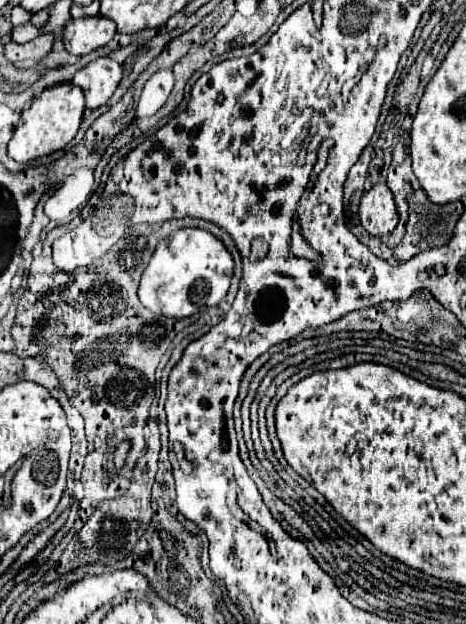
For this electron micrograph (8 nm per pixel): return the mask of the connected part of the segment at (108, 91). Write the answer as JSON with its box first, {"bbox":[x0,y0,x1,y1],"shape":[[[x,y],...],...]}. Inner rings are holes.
{"bbox":[73,57,123,109],"shape":[[[99,57],[79,69],[73,77],[73,85],[85,91],[85,107],[97,109],[109,101],[123,75],[123,67],[111,57]]]}

